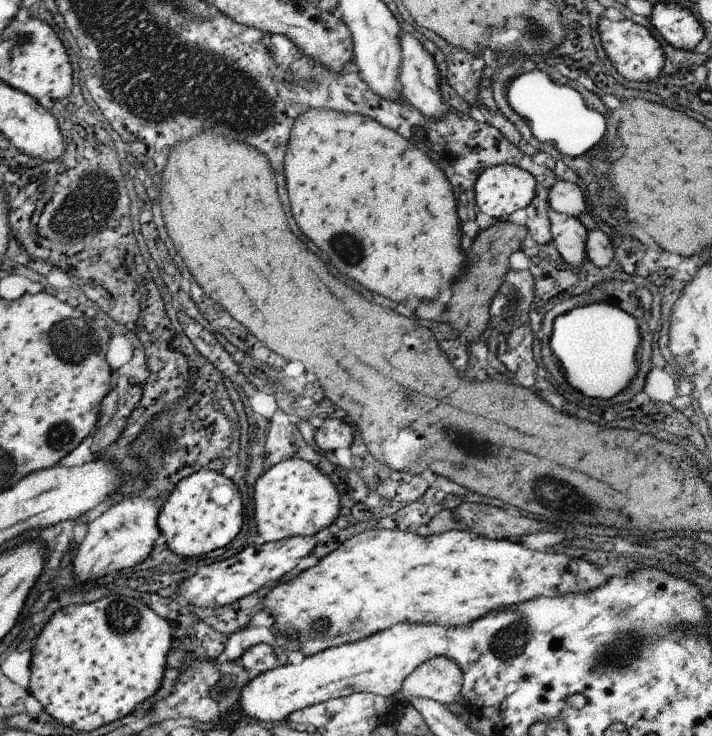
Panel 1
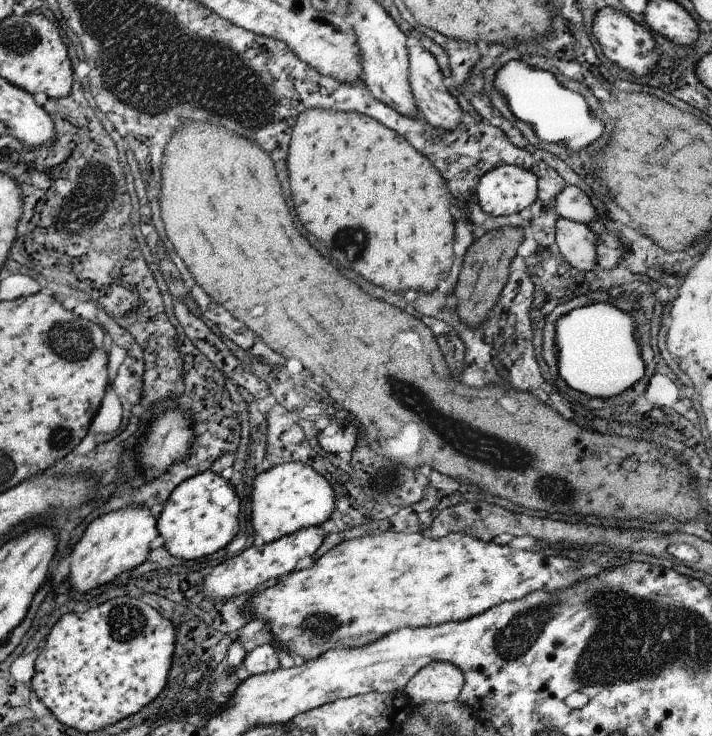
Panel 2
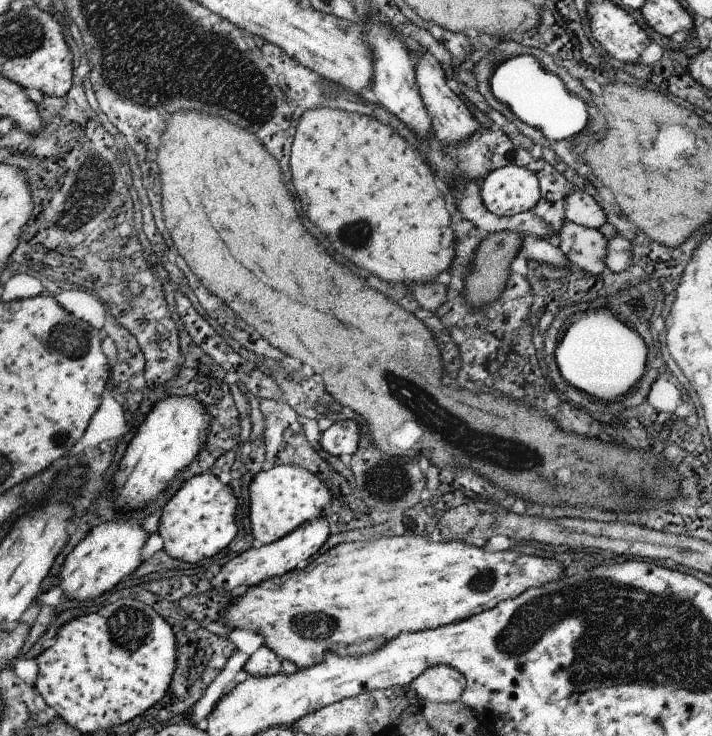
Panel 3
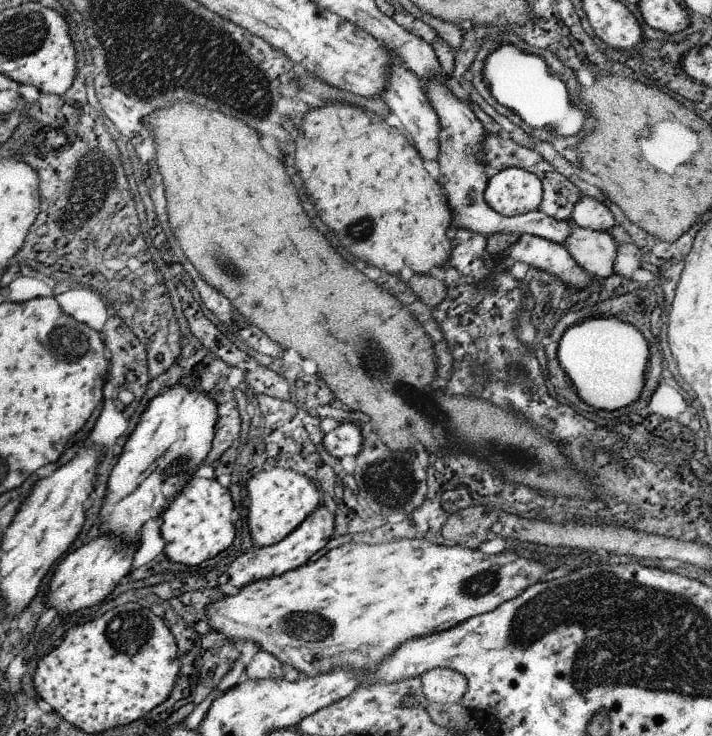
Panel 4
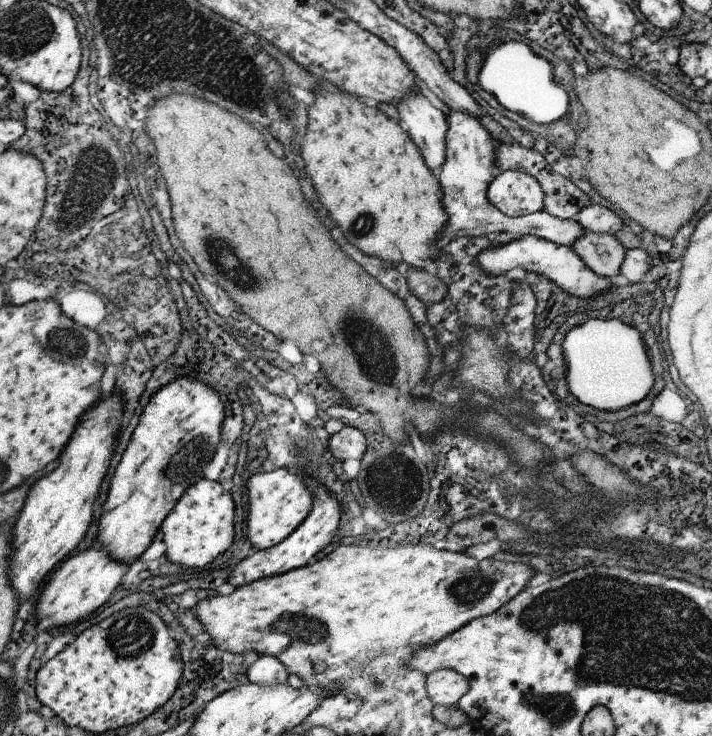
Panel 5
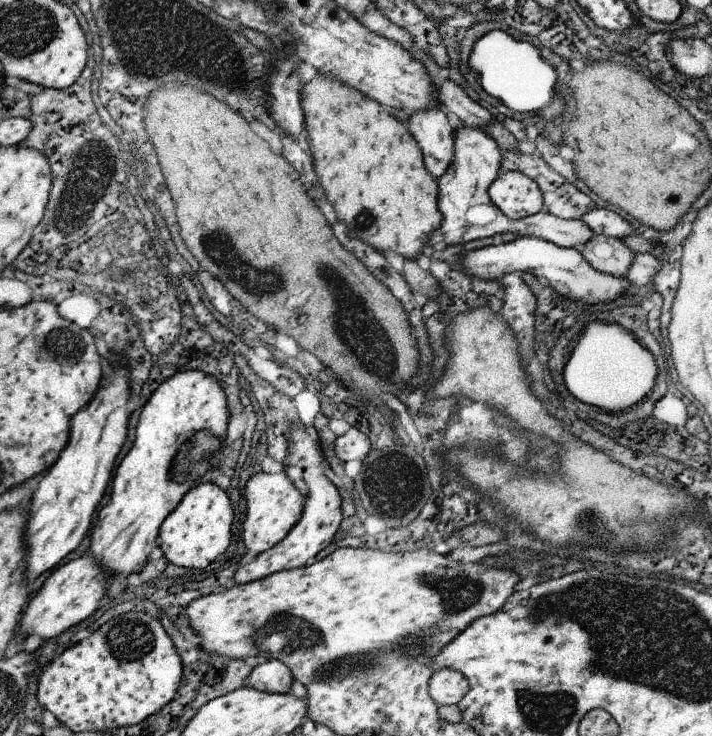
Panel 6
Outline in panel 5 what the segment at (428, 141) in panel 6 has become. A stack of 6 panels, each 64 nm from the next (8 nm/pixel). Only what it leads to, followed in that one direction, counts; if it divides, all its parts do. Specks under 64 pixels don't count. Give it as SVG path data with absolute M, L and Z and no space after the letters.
M413 92L405 100L399 100L395 108L399 110L399 120L401 120L399 126L405 126L409 138L417 142L417 148L421 150L421 154L425 154L425 162L429 164L429 170L441 168L447 158L447 132L449 132L449 124L445 124L443 112L433 108L421 94L413 94Z

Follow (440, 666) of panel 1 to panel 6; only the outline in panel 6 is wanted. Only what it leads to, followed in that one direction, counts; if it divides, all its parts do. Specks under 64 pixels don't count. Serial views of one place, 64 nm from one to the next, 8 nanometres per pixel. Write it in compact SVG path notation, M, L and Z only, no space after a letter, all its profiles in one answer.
M437 670L429 682L429 696L433 704L439 706L457 706L469 694L469 680L455 670Z

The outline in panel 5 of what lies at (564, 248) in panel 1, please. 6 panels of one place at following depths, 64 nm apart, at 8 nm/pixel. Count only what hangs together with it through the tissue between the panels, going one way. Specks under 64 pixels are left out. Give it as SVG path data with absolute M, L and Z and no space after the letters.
M583 230L581 236L571 242L571 252L589 268L589 272L609 278L619 274L623 262L623 246L611 234L593 234Z

